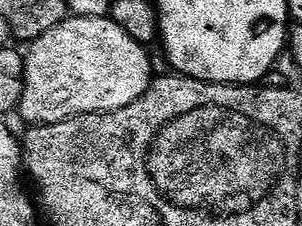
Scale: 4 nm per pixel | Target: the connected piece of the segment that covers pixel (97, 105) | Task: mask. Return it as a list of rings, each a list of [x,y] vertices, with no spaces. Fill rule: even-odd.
[[[70,16],[66,18],[63,24],[59,24],[54,30],[38,38],[36,42],[28,47],[28,50],[29,54],[27,53],[27,57],[25,58],[25,92],[21,97],[19,114],[22,114],[29,121],[29,124],[54,126],[72,118],[80,118],[83,114],[114,114],[117,110],[126,111],[129,106],[140,101],[144,94],[150,93],[151,83],[155,78],[155,73],[153,74],[153,62],[149,59],[150,51],[135,40],[131,40],[131,36],[127,36],[127,32],[123,32],[123,28],[119,28],[119,24],[115,24],[112,17],[109,16],[103,18],[79,18]]]

